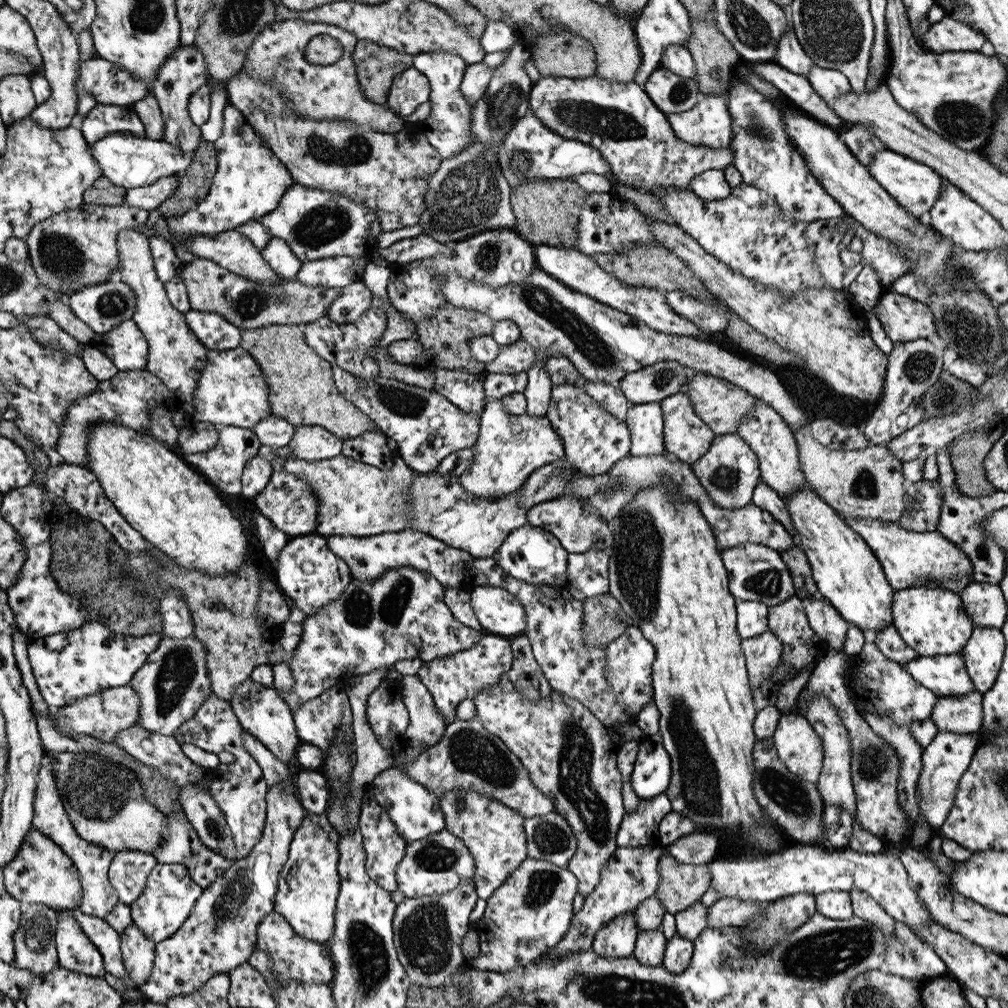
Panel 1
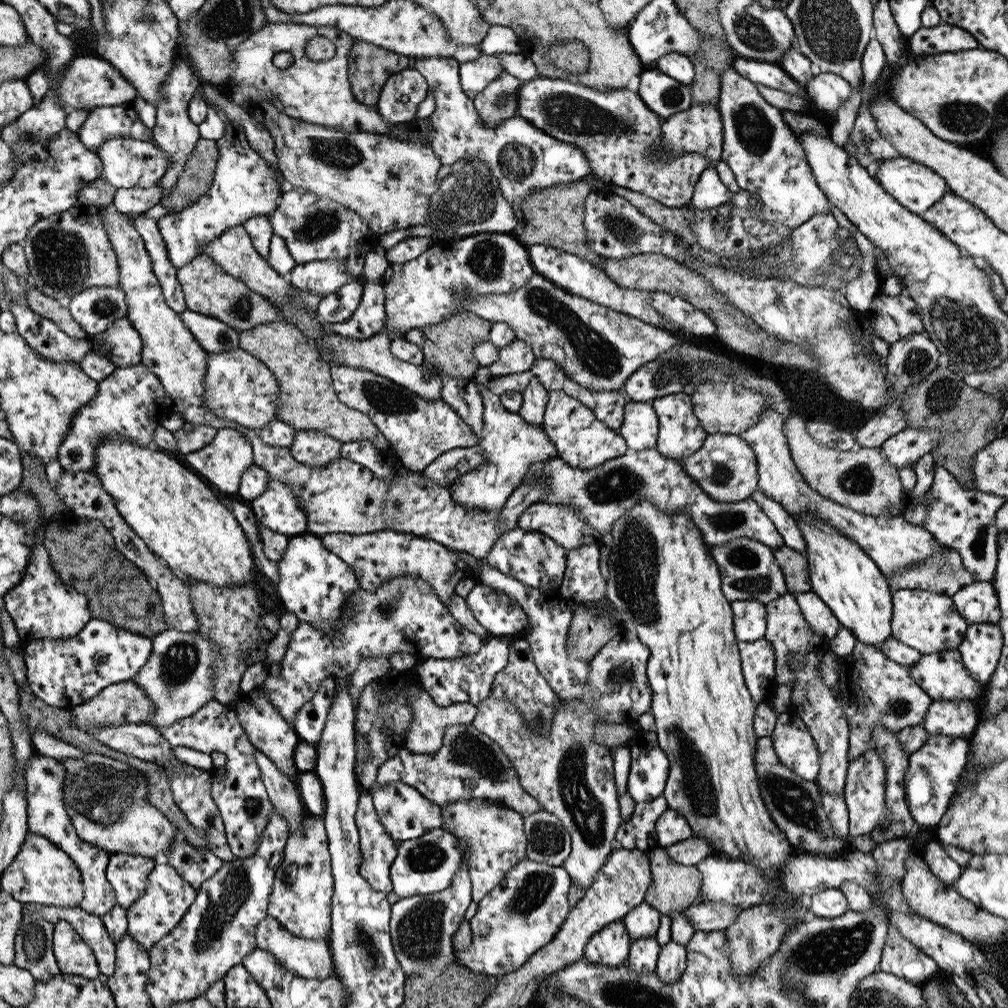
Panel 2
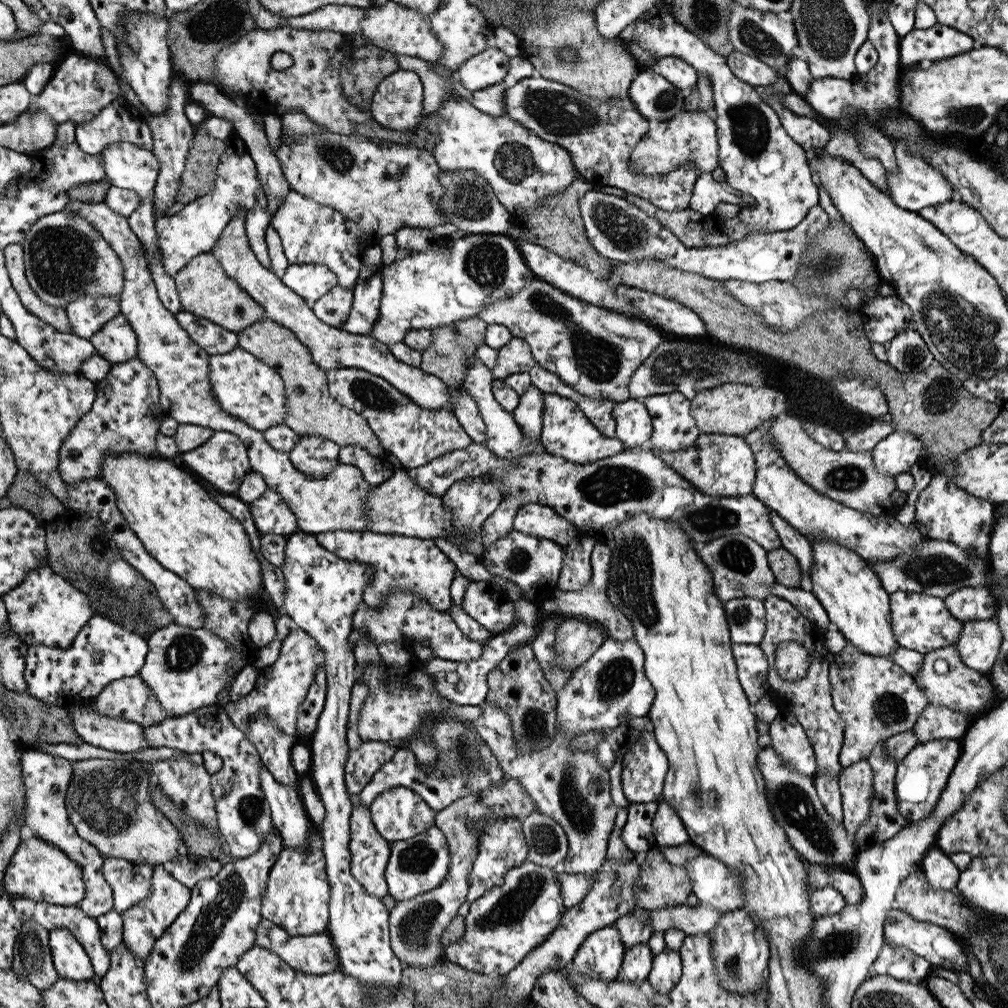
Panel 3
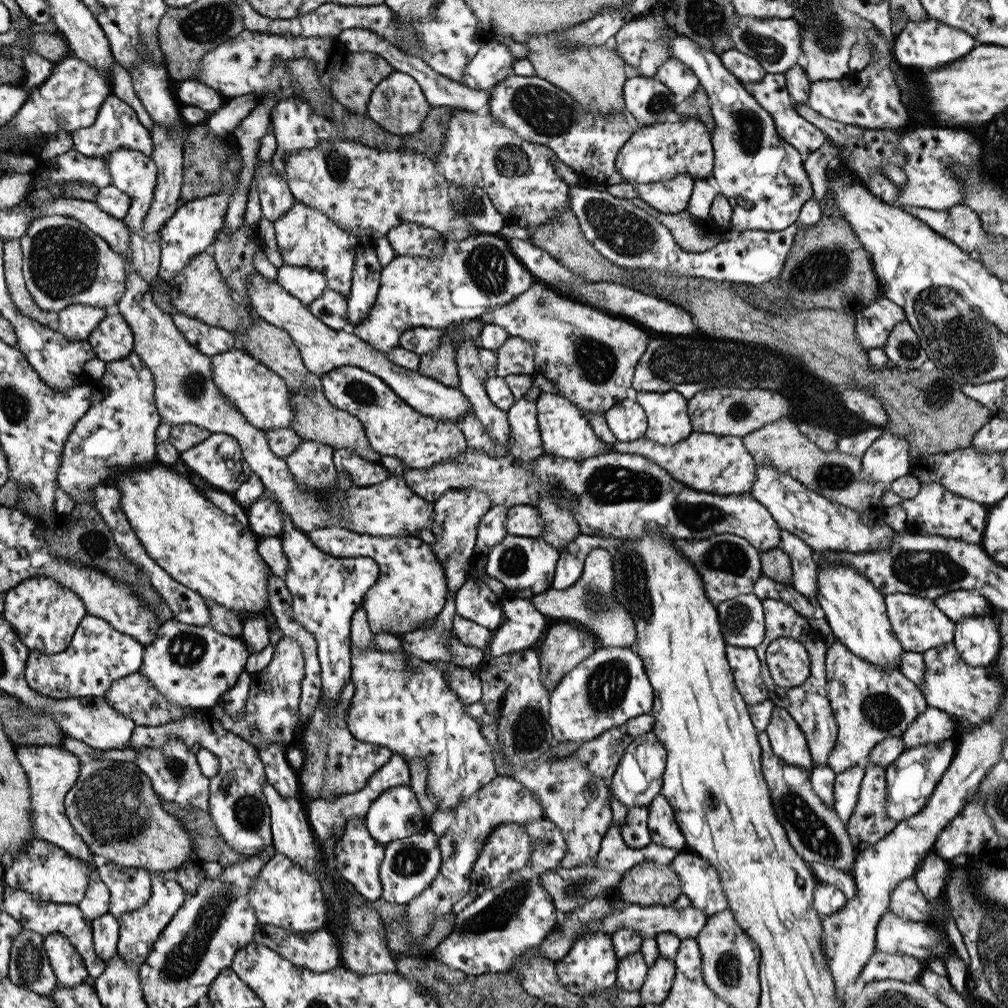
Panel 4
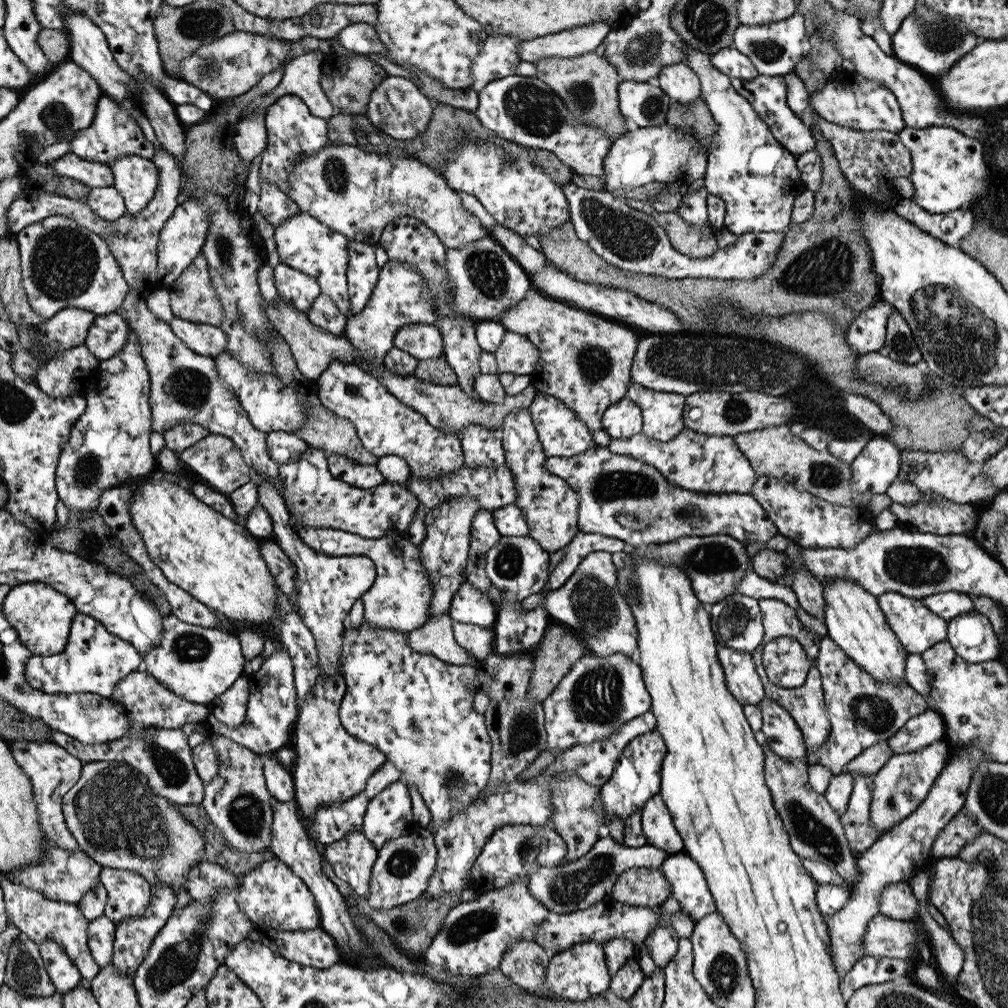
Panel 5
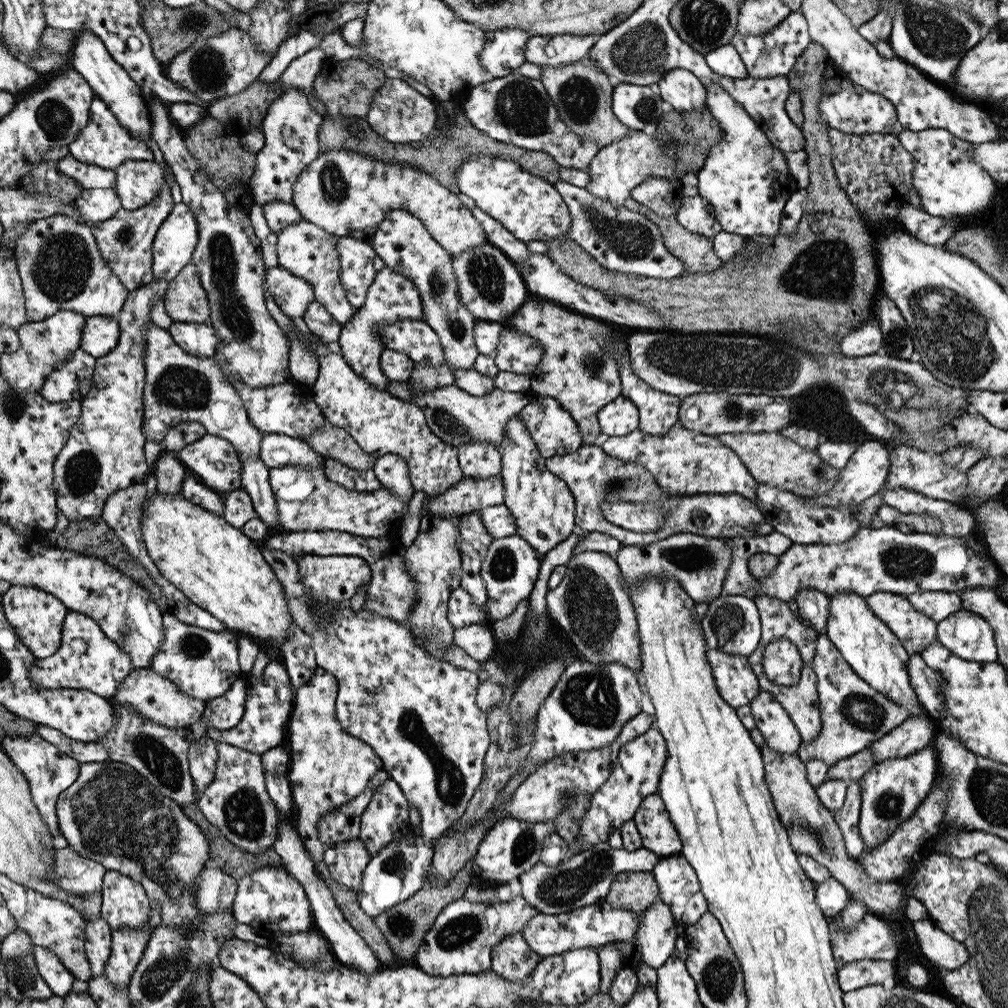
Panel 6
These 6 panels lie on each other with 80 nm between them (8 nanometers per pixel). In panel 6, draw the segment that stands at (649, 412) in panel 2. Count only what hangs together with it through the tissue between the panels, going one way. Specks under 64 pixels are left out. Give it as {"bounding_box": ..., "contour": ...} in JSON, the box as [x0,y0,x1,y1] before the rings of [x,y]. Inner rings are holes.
{"bounding_box":[597,395,639,436],"contour":[[[624,395],[598,410],[597,417],[602,436],[624,436],[639,428],[639,410]]]}

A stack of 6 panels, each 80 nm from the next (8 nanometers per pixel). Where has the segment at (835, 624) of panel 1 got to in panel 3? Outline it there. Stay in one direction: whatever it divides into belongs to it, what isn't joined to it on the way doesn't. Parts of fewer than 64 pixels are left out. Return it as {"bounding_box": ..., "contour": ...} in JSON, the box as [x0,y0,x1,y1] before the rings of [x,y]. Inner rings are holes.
{"bounding_box":[769,583,830,632],"contour":[[[778,583],[769,590],[769,594],[790,601],[808,620],[811,620],[818,628],[827,632],[828,624],[830,624],[828,613],[811,592]]]}

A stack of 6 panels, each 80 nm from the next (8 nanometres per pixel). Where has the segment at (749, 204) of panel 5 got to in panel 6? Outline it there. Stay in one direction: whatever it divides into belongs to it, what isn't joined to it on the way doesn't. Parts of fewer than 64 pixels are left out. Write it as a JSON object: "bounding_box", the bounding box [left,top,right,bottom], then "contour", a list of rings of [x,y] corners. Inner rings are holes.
{"bounding_box":[696,82,800,237],"contour":[[[713,82],[713,84],[706,86],[706,88],[706,108],[708,108],[708,110],[713,114],[713,117],[721,124],[723,138],[716,146],[711,148],[711,151],[705,160],[704,166],[696,172],[698,176],[698,195],[702,197],[702,199],[710,202],[710,205],[714,207],[715,220],[720,224],[721,231],[739,234],[742,237],[753,237],[754,235],[774,237],[776,236],[778,230],[780,230],[780,224],[782,224],[782,214],[784,214],[784,208],[786,208],[786,201],[788,201],[788,198],[791,198],[792,194],[800,190],[800,187],[798,187],[798,184],[792,179],[791,174],[788,172],[786,159],[783,158],[785,153],[782,153],[780,149],[773,146],[773,144],[768,140],[766,131],[762,130],[756,122],[754,122],[751,115],[745,111],[745,108],[742,108],[742,105],[738,104],[737,100],[735,100],[733,96],[730,96],[719,84],[717,84],[717,82]]]}

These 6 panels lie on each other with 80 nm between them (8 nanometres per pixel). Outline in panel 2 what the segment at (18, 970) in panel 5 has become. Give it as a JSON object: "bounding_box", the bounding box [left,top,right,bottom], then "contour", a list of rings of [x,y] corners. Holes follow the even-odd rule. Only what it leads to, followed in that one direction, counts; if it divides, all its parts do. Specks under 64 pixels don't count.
{"bounding_box":[13,912,60,982],"contour":[[[37,912],[23,915],[21,928],[16,933],[13,964],[29,970],[38,982],[48,982],[60,972],[53,950],[55,925],[44,920]]]}

